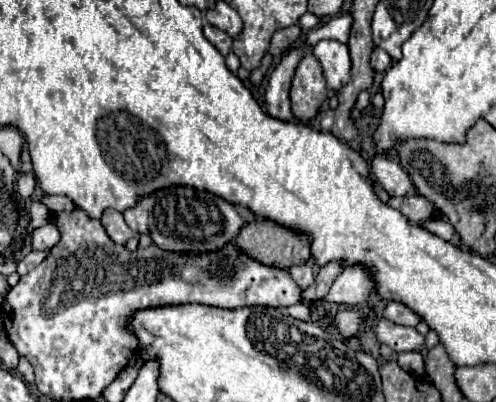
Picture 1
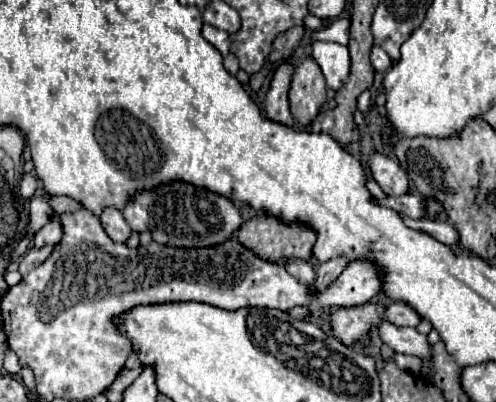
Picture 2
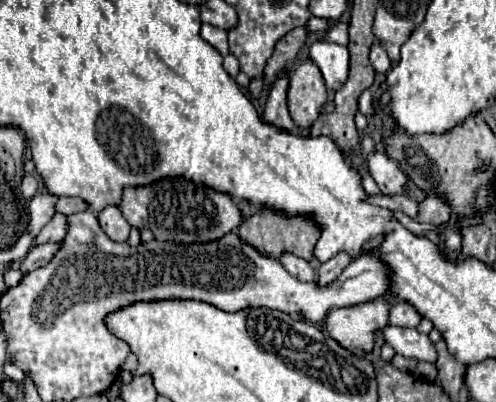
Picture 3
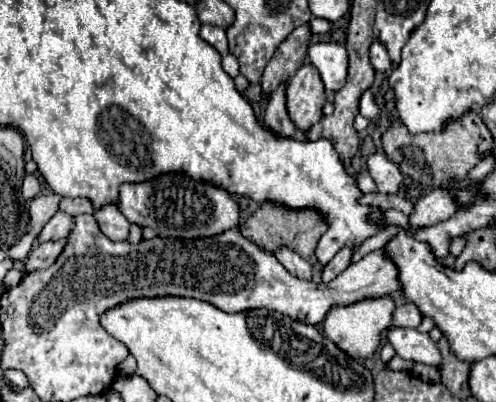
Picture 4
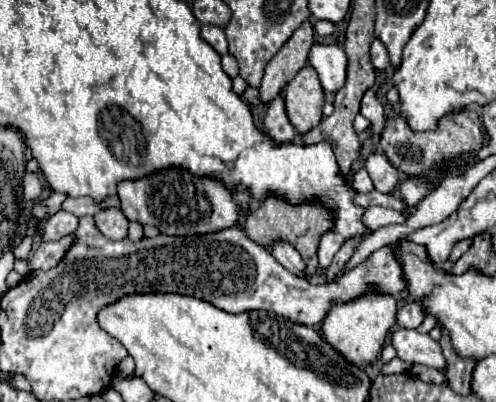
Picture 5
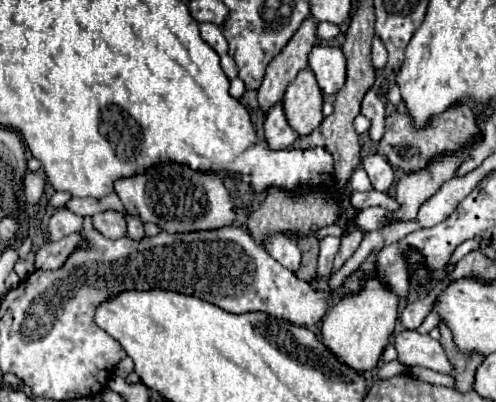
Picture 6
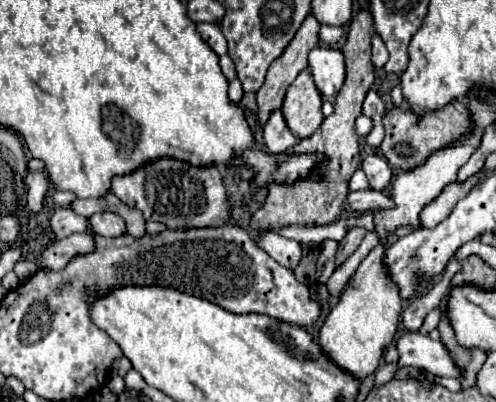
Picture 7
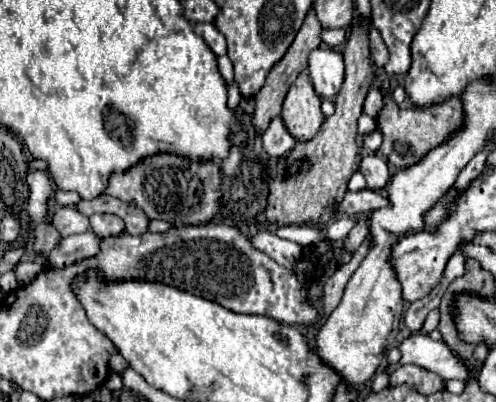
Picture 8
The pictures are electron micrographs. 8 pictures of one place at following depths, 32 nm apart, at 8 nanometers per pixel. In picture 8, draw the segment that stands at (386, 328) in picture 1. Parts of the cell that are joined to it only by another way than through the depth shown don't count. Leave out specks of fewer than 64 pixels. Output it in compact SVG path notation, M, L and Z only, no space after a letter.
M412 334L404 338L398 346L402 358L400 364L414 364L424 370L430 370L438 374L440 378L456 378L466 382L468 380L468 368L460 364L458 356L450 352L450 348L440 340L432 340L426 334Z

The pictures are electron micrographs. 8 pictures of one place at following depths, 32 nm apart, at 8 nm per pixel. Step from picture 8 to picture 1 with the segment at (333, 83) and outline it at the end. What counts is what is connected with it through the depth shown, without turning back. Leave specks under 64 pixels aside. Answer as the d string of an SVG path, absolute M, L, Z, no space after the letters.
M320 40L312 54L320 60L324 68L324 76L332 90L340 90L350 80L350 54L348 44L338 40Z

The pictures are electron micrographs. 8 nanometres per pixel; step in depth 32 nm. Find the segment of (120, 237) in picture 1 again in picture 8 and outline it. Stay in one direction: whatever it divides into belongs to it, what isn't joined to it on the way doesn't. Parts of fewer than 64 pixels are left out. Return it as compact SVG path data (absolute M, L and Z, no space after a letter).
M92 214L90 228L94 234L98 234L102 238L118 236L124 232L124 220L116 214Z

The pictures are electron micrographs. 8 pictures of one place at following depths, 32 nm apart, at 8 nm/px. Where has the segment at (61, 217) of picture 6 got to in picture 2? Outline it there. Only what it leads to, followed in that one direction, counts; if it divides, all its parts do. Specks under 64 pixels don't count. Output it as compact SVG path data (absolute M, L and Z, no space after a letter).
M56 216L34 234L34 248L42 248L42 246L56 246L60 242L60 220L56 220Z

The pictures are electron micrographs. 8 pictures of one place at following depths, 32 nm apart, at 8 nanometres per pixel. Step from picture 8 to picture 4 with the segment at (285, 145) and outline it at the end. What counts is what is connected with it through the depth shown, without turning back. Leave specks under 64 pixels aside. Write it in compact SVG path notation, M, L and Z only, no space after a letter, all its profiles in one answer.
M284 82L268 98L264 124L272 128L274 132L280 132L280 136L294 136L296 132L296 126L292 124L286 110L286 84Z

